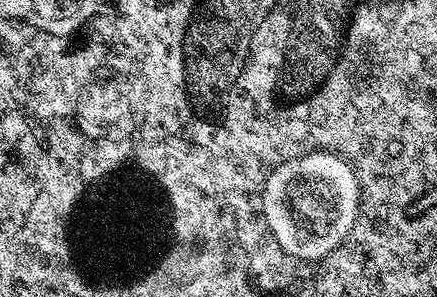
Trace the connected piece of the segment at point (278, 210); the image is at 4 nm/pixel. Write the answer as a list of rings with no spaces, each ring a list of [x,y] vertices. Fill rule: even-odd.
[[[302,155],[302,161],[290,161],[290,165],[282,165],[282,169],[278,169],[278,173],[274,173],[274,177],[270,177],[270,185],[266,185],[266,197],[262,200],[262,209],[271,219],[276,219],[278,230],[280,231],[280,242],[286,249],[290,249],[291,255],[301,255],[306,259],[316,259],[321,262],[323,259],[339,252],[336,243],[338,239],[330,239],[330,237],[347,237],[355,232],[360,216],[360,206],[362,203],[362,192],[360,189],[354,189],[354,177],[350,177],[350,169],[346,165],[342,165],[342,161],[334,161],[334,157],[313,157],[312,155]]]

